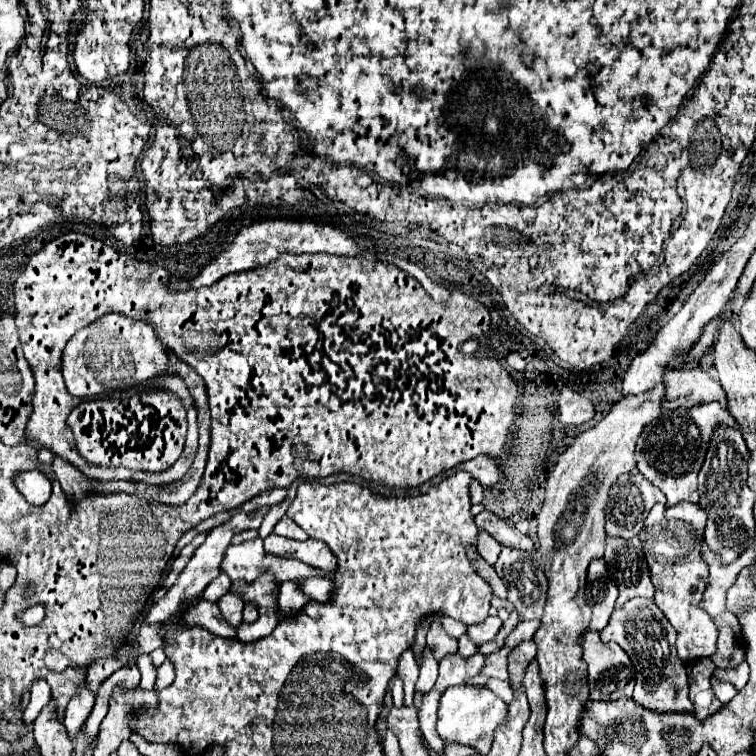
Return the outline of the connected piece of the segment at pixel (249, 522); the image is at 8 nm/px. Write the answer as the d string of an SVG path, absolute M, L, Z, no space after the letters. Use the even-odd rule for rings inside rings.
M261 507L261 509L255 509L255 511L251 511L251 513L237 513L237 515L233 515L227 523L223 523L223 525L211 529L209 535L207 535L207 539L205 539L205 543L193 553L191 561L187 563L187 567L183 569L183 573L179 575L179 579L175 581L175 585L167 591L167 595L165 595L159 603L155 603L155 605L149 609L149 613L147 613L147 617L145 617L145 623L147 623L147 625L157 625L157 623L169 619L171 615L175 615L175 611L179 611L179 607L189 607L195 599L199 599L199 595L205 591L205 587L207 587L215 577L219 577L219 573L221 573L219 565L221 565L221 559L223 559L223 553L225 553L227 545L231 543L231 537L233 537L235 533L239 533L239 531L245 531L245 529L259 529L259 525L261 525L261 521L263 521L263 517L265 517L267 511L269 511L269 507Z

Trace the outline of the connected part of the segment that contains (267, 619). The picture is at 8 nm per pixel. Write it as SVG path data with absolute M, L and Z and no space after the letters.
M261 575L253 583L234 581L229 591L239 593L243 603L255 603L259 609L259 619L255 623L239 625L237 639L253 643L255 639L267 637L277 625L277 583L273 581L273 575Z

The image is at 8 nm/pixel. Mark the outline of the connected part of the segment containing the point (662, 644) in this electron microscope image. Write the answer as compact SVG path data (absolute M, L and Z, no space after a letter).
M631 599L623 607L617 607L609 619L609 625L599 631L605 643L615 641L625 649L635 667L635 691L633 699L651 711L693 711L689 701L689 681L685 663L677 655L677 633L667 621L663 611L653 599Z

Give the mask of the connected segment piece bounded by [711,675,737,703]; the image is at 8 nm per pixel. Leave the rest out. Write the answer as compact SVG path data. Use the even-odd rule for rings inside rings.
M715 675L711 677L711 687L713 687L713 691L715 691L715 695L717 695L717 699L719 699L721 703L729 703L729 701L735 697L735 693L737 693L733 685L717 679Z

